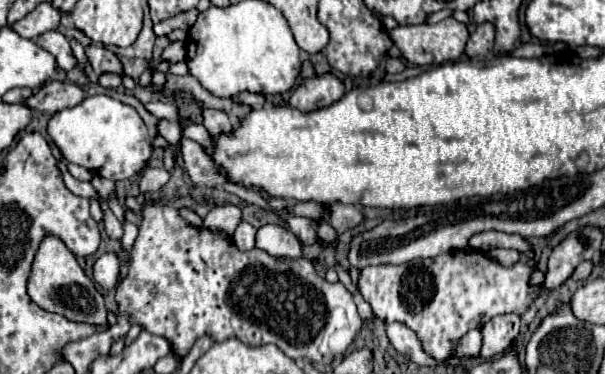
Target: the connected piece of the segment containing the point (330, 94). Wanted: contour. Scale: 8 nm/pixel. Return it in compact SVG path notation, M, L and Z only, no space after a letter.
M326 73L300 83L288 103L300 111L312 111L336 103L344 93L344 81L338 79L334 73Z

